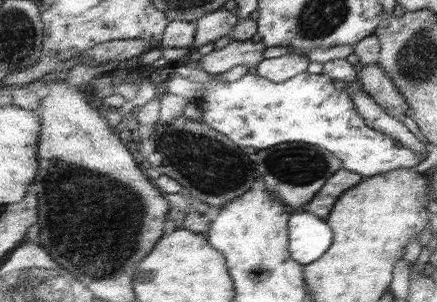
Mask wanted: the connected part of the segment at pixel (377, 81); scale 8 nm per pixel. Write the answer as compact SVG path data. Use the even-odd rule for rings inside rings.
M379 64L364 66L359 70L359 79L363 89L394 117L402 120L404 115L410 114L410 104L384 67Z

